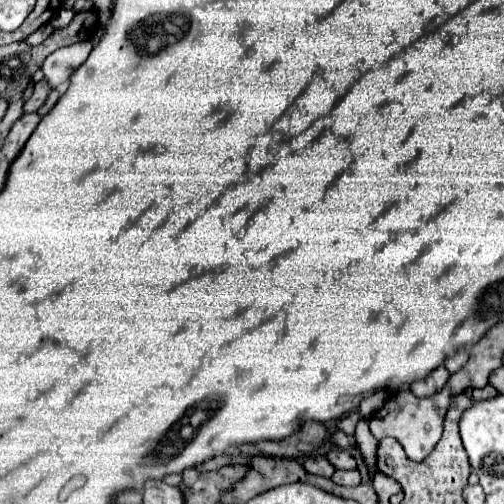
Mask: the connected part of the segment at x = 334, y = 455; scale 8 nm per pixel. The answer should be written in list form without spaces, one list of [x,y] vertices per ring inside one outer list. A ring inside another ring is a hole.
[[[332,449],[332,451],[328,451],[328,461],[336,469],[356,469],[356,459],[354,459],[354,455],[350,451]]]

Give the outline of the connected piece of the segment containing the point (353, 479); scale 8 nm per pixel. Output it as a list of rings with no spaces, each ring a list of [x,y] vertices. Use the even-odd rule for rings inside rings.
[[[336,471],[332,475],[332,481],[336,485],[346,485],[346,487],[354,487],[360,485],[360,473],[358,471]]]

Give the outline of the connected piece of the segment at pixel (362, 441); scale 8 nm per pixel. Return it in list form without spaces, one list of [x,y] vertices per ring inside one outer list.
[[[362,417],[358,427],[356,427],[356,441],[358,441],[358,447],[364,455],[364,461],[366,461],[366,467],[370,467],[372,473],[376,473],[376,449],[378,449],[378,441],[372,437],[370,429],[368,429],[368,421]]]

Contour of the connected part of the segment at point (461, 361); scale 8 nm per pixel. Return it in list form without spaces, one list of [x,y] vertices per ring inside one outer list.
[[[460,351],[460,353],[456,353],[454,357],[450,357],[450,361],[446,361],[444,365],[446,365],[446,369],[448,369],[450,373],[456,373],[458,369],[462,369],[462,367],[466,365],[466,361],[468,361],[468,351]]]

